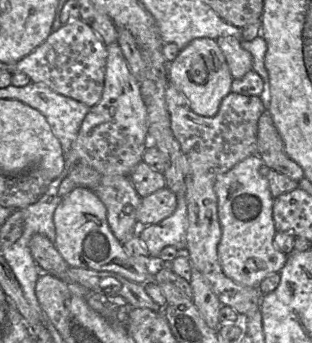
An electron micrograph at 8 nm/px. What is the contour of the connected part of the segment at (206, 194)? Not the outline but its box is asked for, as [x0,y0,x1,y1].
[166,83,267,316]

